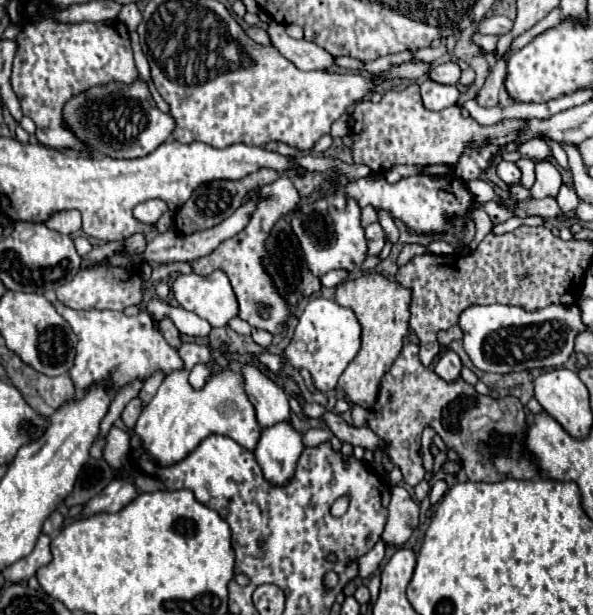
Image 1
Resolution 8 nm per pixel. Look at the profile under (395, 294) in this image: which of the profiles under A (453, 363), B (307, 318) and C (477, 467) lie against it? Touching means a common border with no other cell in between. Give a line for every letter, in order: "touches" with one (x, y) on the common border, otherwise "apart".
A: apart
B: touches (360, 336)
C: touches (380, 380)

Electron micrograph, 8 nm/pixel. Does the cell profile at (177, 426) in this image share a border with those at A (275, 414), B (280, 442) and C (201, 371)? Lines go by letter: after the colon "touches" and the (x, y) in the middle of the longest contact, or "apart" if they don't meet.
A: touches (249, 399)
B: touches (258, 440)
C: touches (206, 380)

